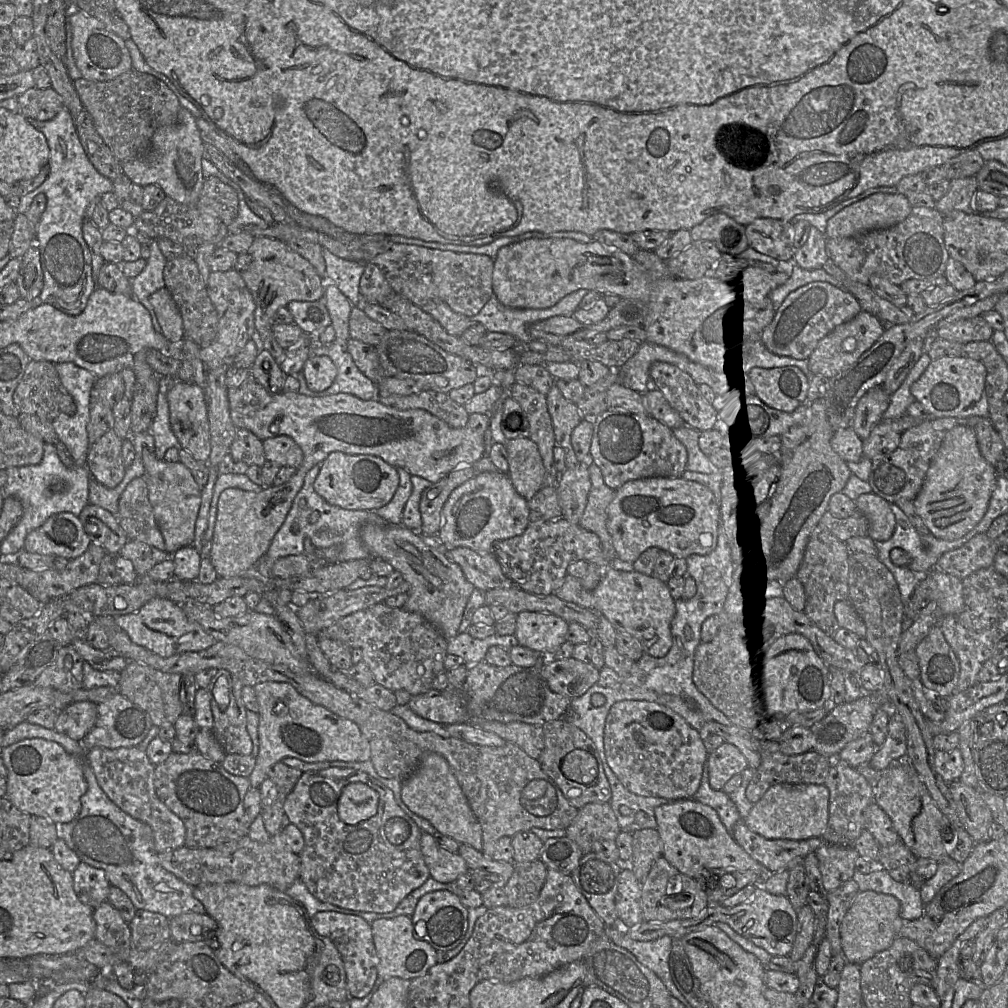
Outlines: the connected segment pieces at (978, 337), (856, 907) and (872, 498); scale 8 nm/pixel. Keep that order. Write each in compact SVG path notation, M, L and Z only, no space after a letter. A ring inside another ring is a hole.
M982 315L961 319L937 330L937 337L966 344L991 340L994 329Z
M871 890L859 892L840 928L842 949L846 960L861 965L877 953L888 949L898 937L901 922L900 902L895 896Z
M872 493L862 494L856 500L857 510L868 521L868 535L874 541L889 540L895 530L895 515L890 503Z

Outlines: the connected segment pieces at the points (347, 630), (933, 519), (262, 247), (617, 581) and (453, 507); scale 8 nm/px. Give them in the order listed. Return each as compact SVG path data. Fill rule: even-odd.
M383 602L369 608L349 614L334 622L331 626L318 633L318 638L329 638L340 641L350 648L362 651L362 661L373 674L376 683L391 691L406 690L412 696L433 689L433 681L444 669L447 655L447 639L433 624L421 614L403 608L392 608Z
M957 425L945 436L919 493L913 499L916 513L935 537L958 539L983 518L996 487L997 476L996 468L980 452L974 427Z
M255 237L247 253L250 254L252 260L241 276L255 303L256 337L260 347L268 351L280 364L285 350L277 343L272 332L274 314L280 307L286 307L291 301L320 301L324 296L326 283L307 259L281 240Z
M615 558L604 578L592 591L583 588L581 579L567 574L554 593L562 600L605 616L617 632L628 633L637 638L646 654L661 658L672 647L671 621L676 613L675 599L665 582L653 575L635 571L632 563Z
M481 472L453 490L443 507L443 521L437 539L444 551L467 547L490 553L496 540L524 533L530 523L528 501L514 488L508 474Z

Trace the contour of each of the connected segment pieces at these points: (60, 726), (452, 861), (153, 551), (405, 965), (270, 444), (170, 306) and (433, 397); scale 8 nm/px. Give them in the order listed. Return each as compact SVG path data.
M90 701L75 702L58 713L53 729L81 741L94 727L97 716L97 704Z
M427 832L421 834L421 852L430 877L439 882L454 882L461 874L469 870L458 852L448 851L439 844L434 835Z
M129 540L118 553L124 559L130 560L138 576L147 575L156 564L172 559L173 554L159 550L140 541Z
M399 915L393 918L380 918L371 923L373 942L379 957L378 977L386 980L399 977L412 980L424 975L437 962L437 951L426 941L414 936L412 918Z
M280 435L262 441L266 460L280 467L299 468L303 462L303 452L289 436Z
M161 288L149 296L161 334L172 344L179 345L184 339L184 329L179 309L165 288Z
M424 390L407 396L380 395L378 401L385 406L399 410L425 410L452 428L463 428L469 420L469 414L465 407L451 400L447 393Z

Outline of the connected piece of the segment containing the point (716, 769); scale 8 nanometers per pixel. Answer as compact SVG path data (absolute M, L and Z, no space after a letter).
M724 740L722 745L708 753L708 778L713 790L723 790L727 781L748 768L740 749Z

